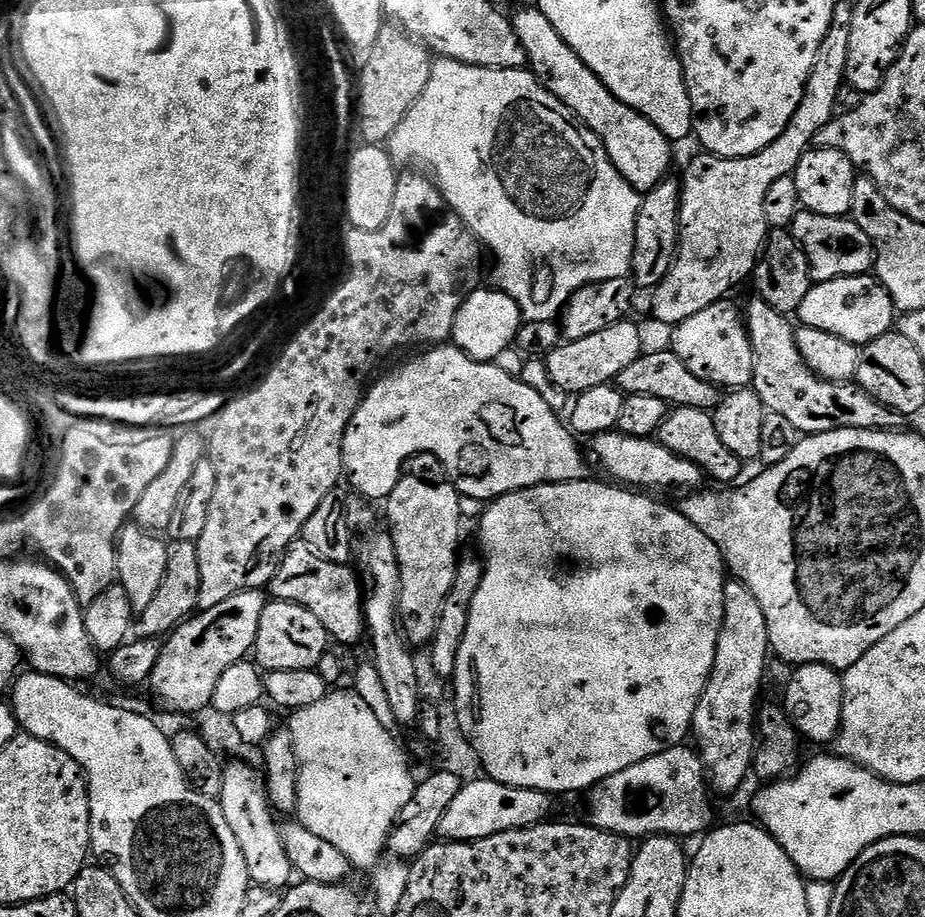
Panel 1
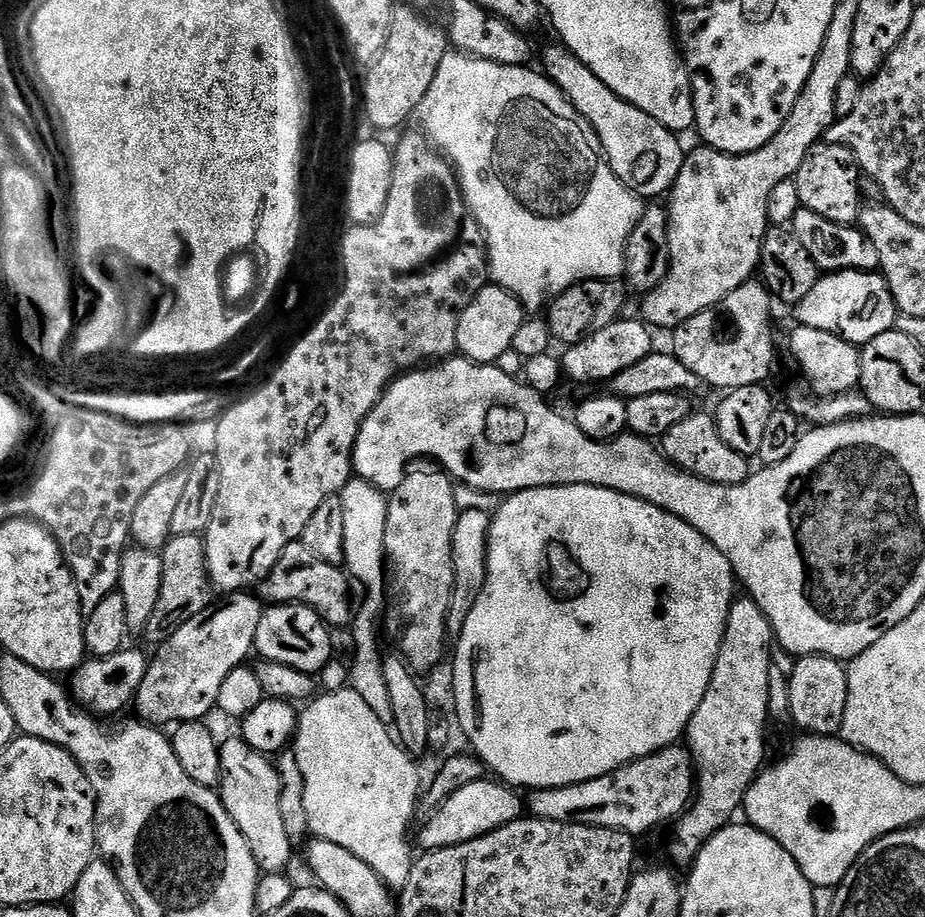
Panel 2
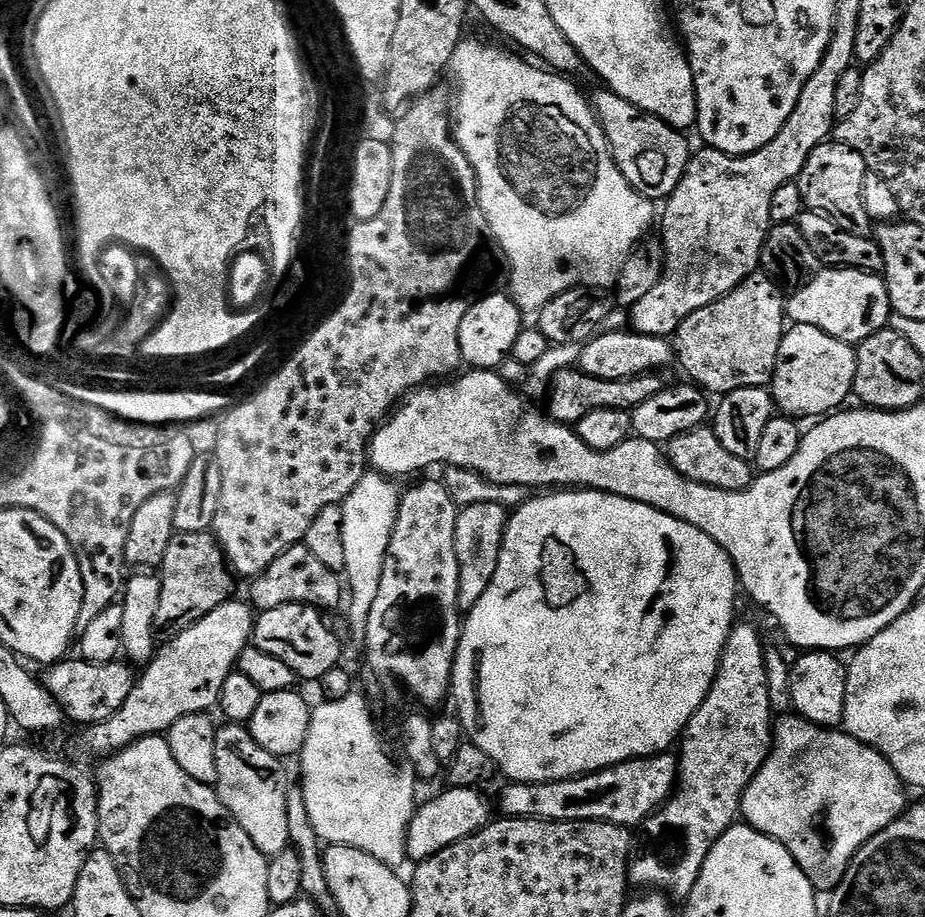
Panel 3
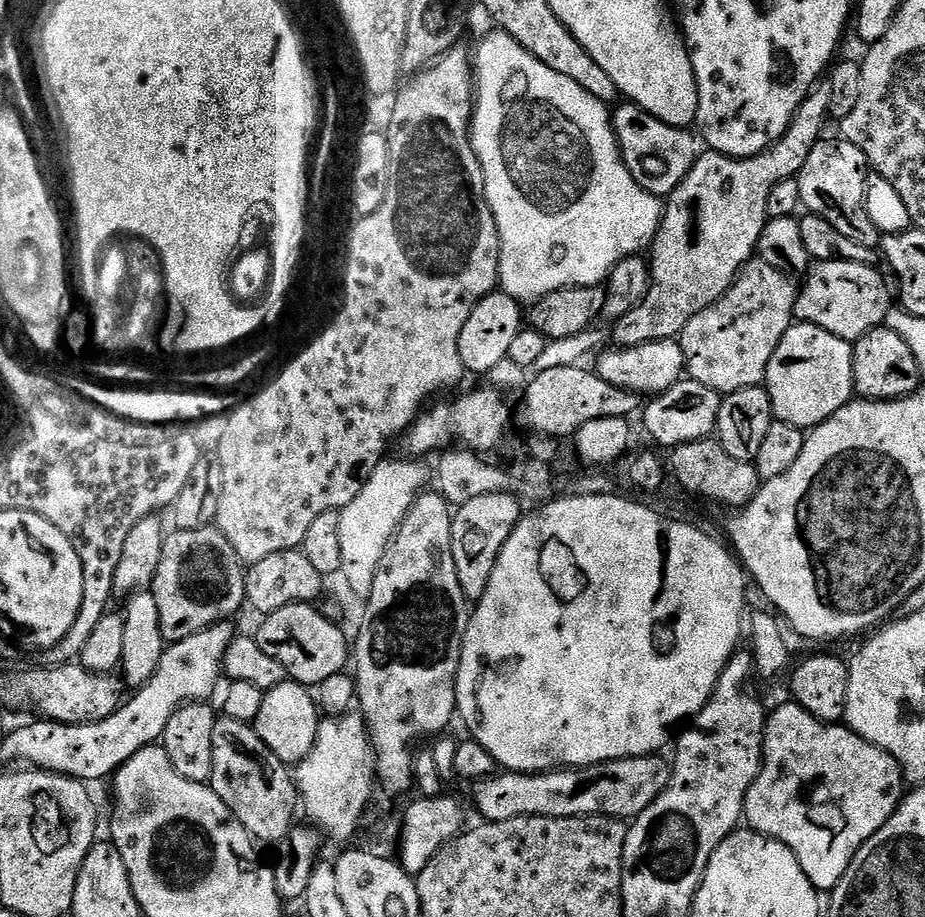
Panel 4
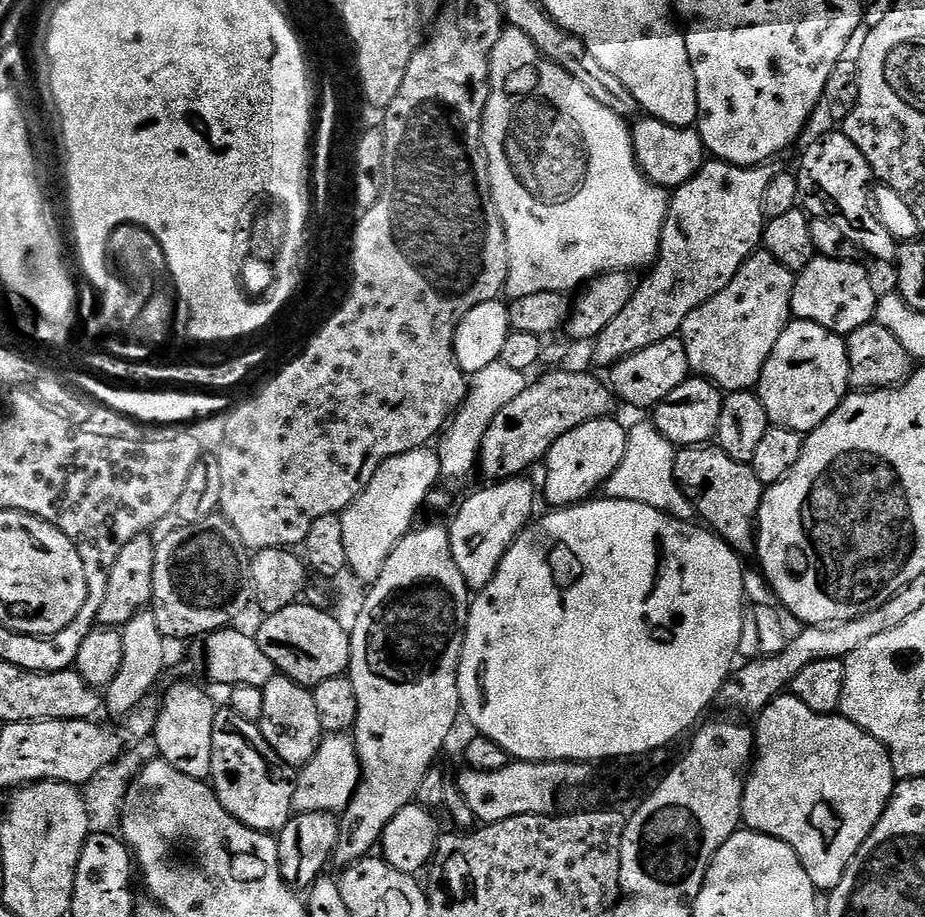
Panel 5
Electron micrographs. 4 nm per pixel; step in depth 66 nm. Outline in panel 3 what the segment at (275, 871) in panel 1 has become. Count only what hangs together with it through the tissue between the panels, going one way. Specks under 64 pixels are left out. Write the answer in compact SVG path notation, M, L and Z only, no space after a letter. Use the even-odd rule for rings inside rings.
M228 722L216 729L214 762L218 766L214 785L216 796L223 802L229 816L246 830L254 846L269 858L289 851L286 798L290 781L284 777L281 757L262 750L245 725Z

